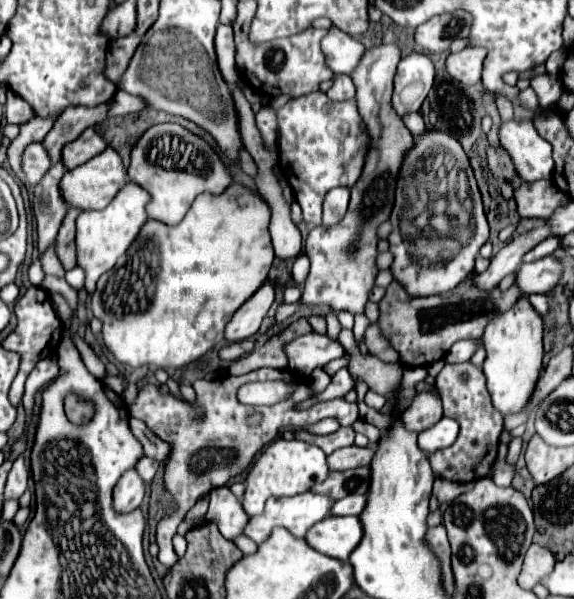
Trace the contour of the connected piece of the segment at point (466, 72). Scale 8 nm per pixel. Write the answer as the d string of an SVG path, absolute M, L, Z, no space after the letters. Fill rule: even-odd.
M466 47L446 57L446 71L448 75L456 75L456 79L464 85L476 85L482 75L484 57L486 57L484 47Z

